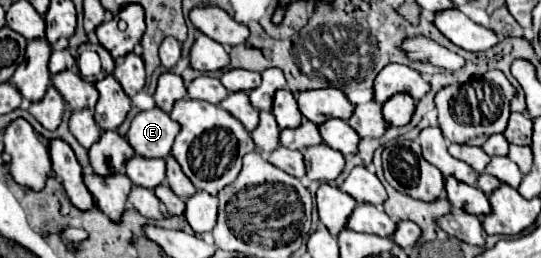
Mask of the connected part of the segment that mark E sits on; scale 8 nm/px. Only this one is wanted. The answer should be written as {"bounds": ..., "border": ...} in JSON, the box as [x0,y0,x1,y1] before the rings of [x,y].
{"bounds":[126,107,180,159],"border":[[[154,107],[134,117],[126,139],[140,157],[166,159],[178,133],[180,125],[172,121],[168,113]]]}

